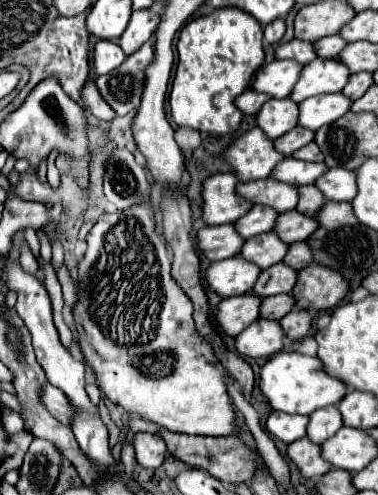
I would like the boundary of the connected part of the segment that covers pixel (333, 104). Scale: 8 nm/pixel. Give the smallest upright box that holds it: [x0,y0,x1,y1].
[299,92,353,132]

